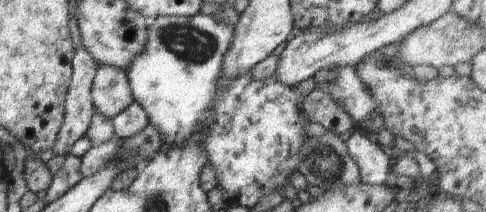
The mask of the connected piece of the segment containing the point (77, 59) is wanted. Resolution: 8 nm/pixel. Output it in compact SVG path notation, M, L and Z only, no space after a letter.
M84 46L75 50L72 60L73 74L65 101L65 120L55 141L54 155L69 155L72 146L88 131L95 112L91 89L99 64Z

